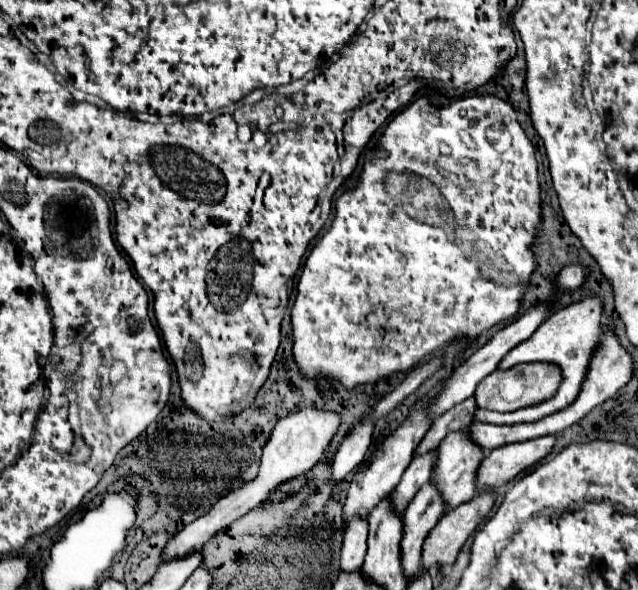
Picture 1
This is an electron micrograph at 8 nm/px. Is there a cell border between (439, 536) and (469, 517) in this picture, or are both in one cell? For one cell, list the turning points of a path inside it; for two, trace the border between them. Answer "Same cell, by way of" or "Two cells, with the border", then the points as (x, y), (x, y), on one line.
Same cell, by way of (455, 528)

